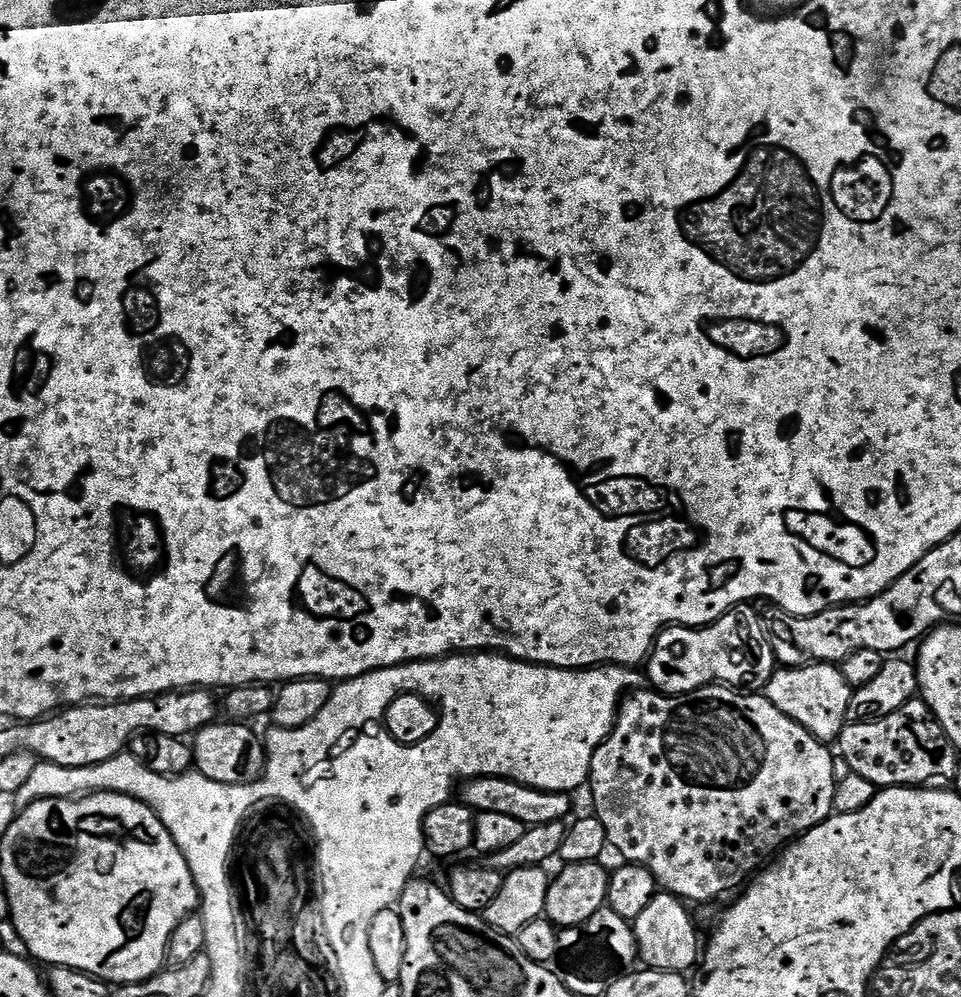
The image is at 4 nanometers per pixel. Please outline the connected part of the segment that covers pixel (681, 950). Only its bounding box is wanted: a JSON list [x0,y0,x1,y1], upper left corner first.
[634,891,702,974]

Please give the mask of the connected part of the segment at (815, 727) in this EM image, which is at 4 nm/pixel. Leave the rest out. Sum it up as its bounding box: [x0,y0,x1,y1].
[762,664,853,742]

